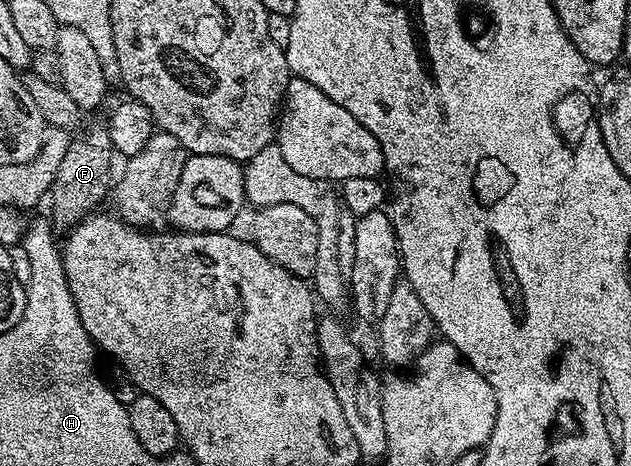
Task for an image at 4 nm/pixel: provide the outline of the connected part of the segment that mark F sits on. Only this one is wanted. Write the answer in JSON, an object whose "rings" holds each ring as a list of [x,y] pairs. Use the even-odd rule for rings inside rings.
{"rings":[[[104,123],[87,129],[82,136],[74,135],[70,139],[67,146],[67,154],[63,157],[63,162],[59,166],[59,174],[55,174],[55,182],[51,189],[51,200],[53,196],[53,216],[51,215],[51,223],[58,233],[68,234],[72,232],[73,227],[81,223],[88,216],[94,215],[100,209],[97,207],[104,200],[107,200],[111,192],[111,185],[115,180],[113,160],[115,161],[115,153],[113,151],[113,143],[111,142],[111,134]]]}

